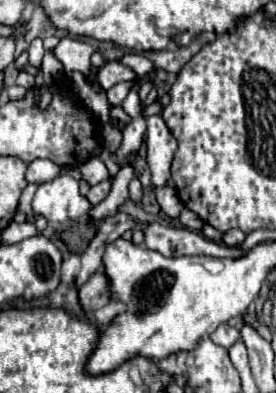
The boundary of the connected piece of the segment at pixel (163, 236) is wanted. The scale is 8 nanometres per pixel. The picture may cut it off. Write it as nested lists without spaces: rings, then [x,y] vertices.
[[[148,222],[144,228],[144,242],[150,250],[160,252],[162,256],[188,256],[188,254],[206,254],[206,256],[242,256],[248,250],[244,248],[226,248],[224,244],[210,242],[206,236],[200,236],[188,228],[170,228],[158,222]]]

